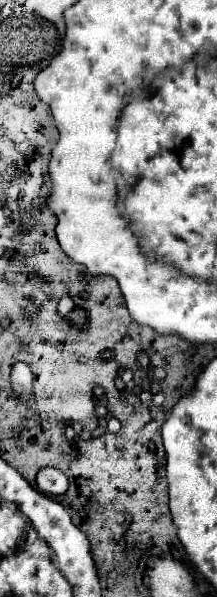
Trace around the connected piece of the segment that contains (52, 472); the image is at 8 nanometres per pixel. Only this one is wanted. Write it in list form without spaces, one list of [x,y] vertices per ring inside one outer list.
[[[46,467],[38,471],[38,489],[46,495],[62,495],[68,489],[68,479],[60,469]]]

